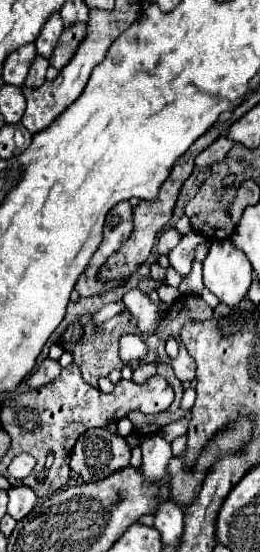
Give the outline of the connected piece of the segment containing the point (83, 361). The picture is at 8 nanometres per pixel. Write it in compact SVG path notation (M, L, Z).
M122 312L122 314L118 314L116 318L112 318L112 320L104 322L104 324L94 324L94 322L92 322L92 316L86 314L86 316L82 316L78 322L72 322L72 324L66 328L66 332L60 336L60 340L58 340L58 344L60 344L66 352L70 352L70 354L74 356L74 364L80 368L84 380L86 380L90 386L94 386L94 388L98 388L98 378L108 376L114 368L122 370L122 366L124 366L124 364L120 364L120 358L118 358L116 338L120 336L120 332L124 332L124 330L128 328L128 322L120 322L120 318L128 318L128 314Z

